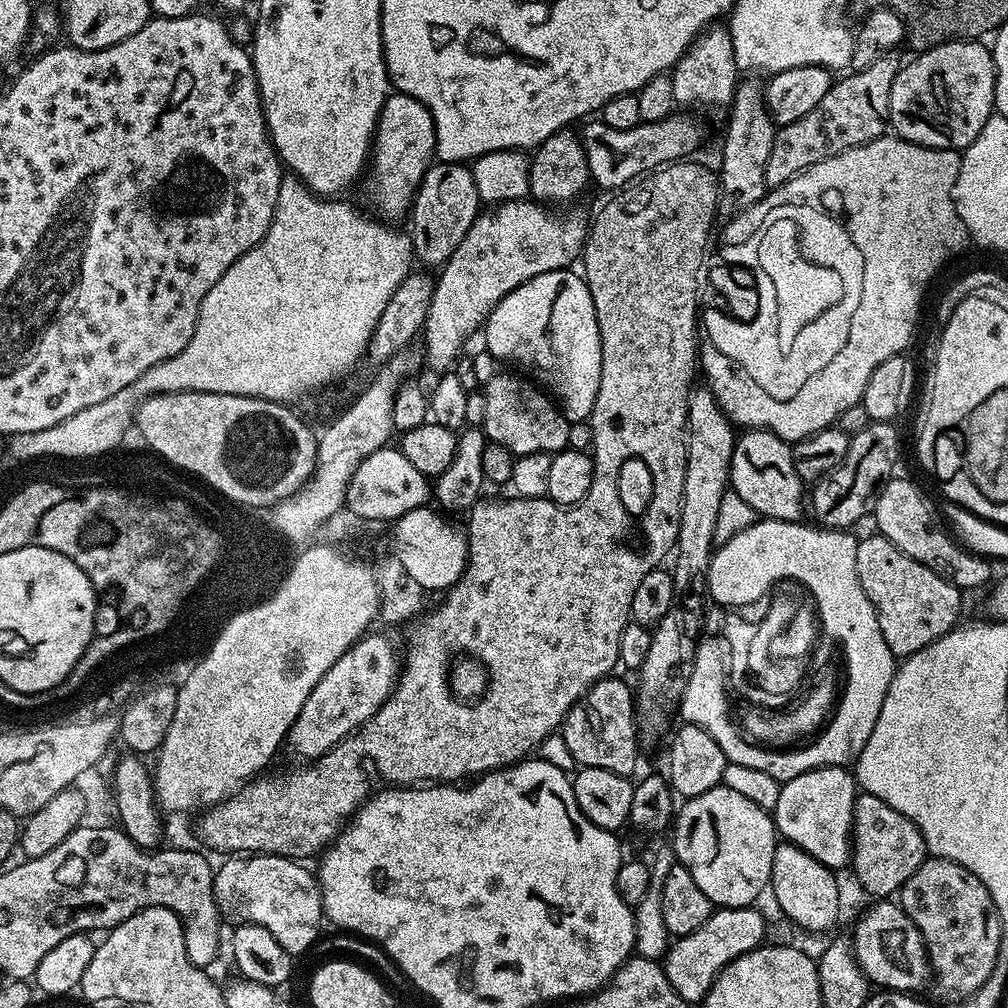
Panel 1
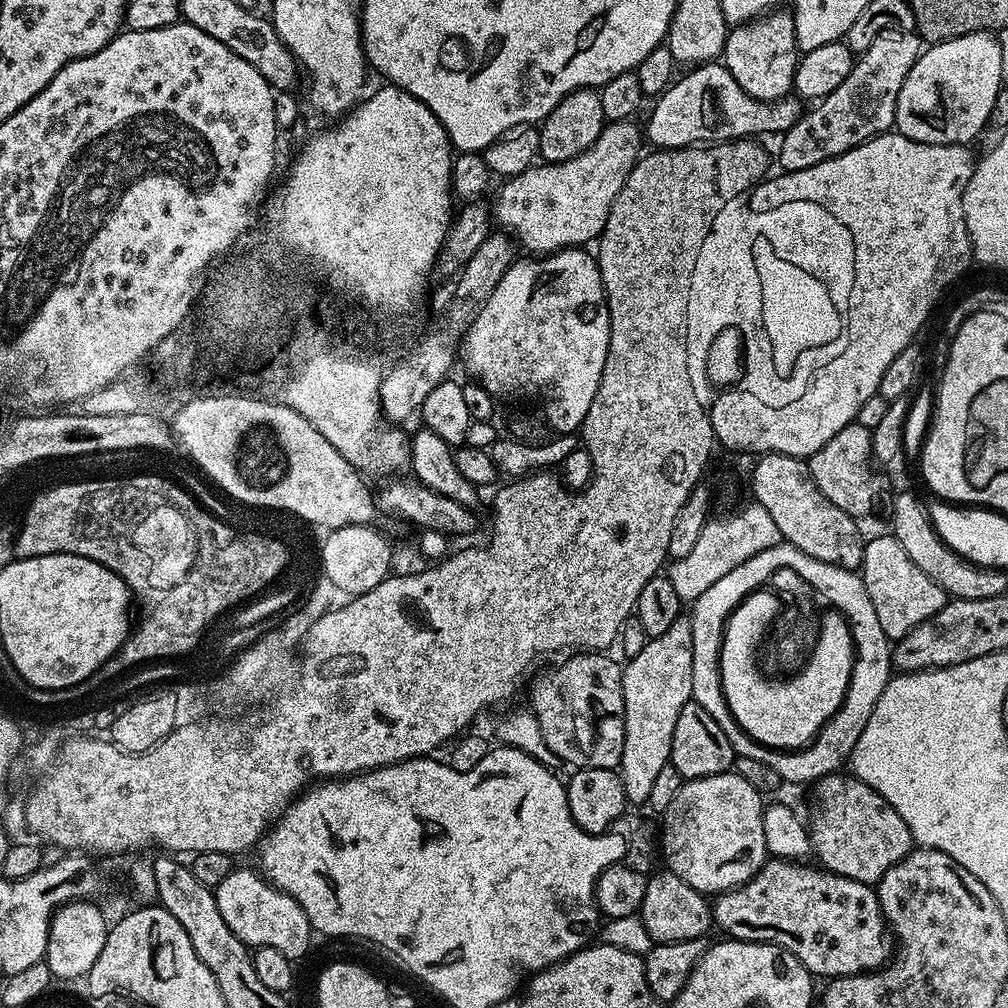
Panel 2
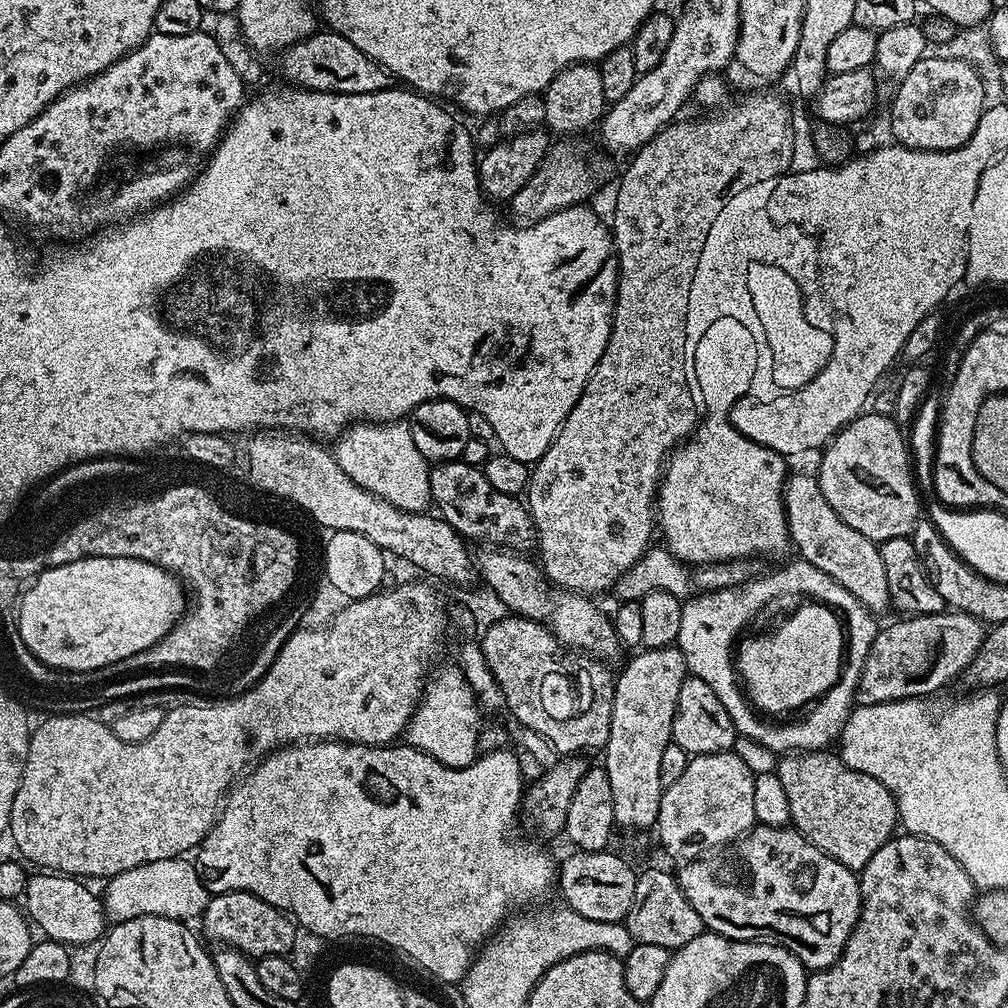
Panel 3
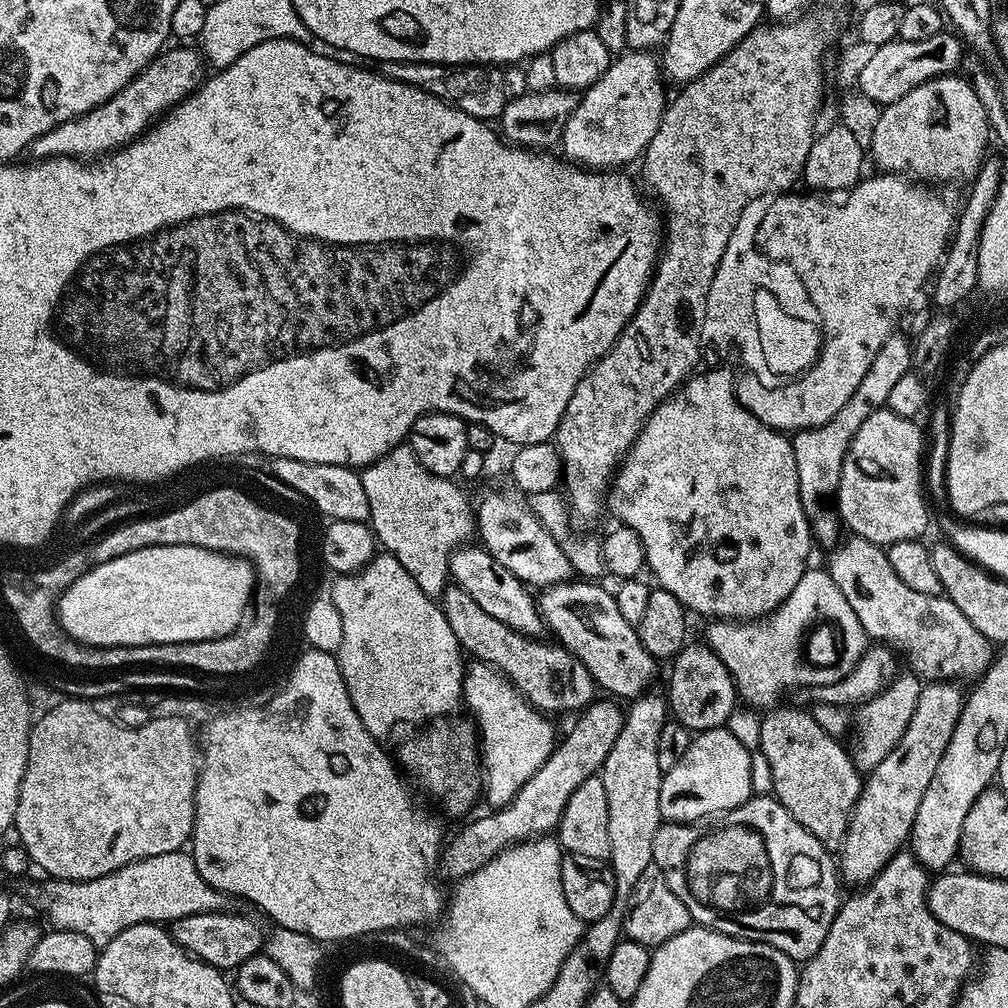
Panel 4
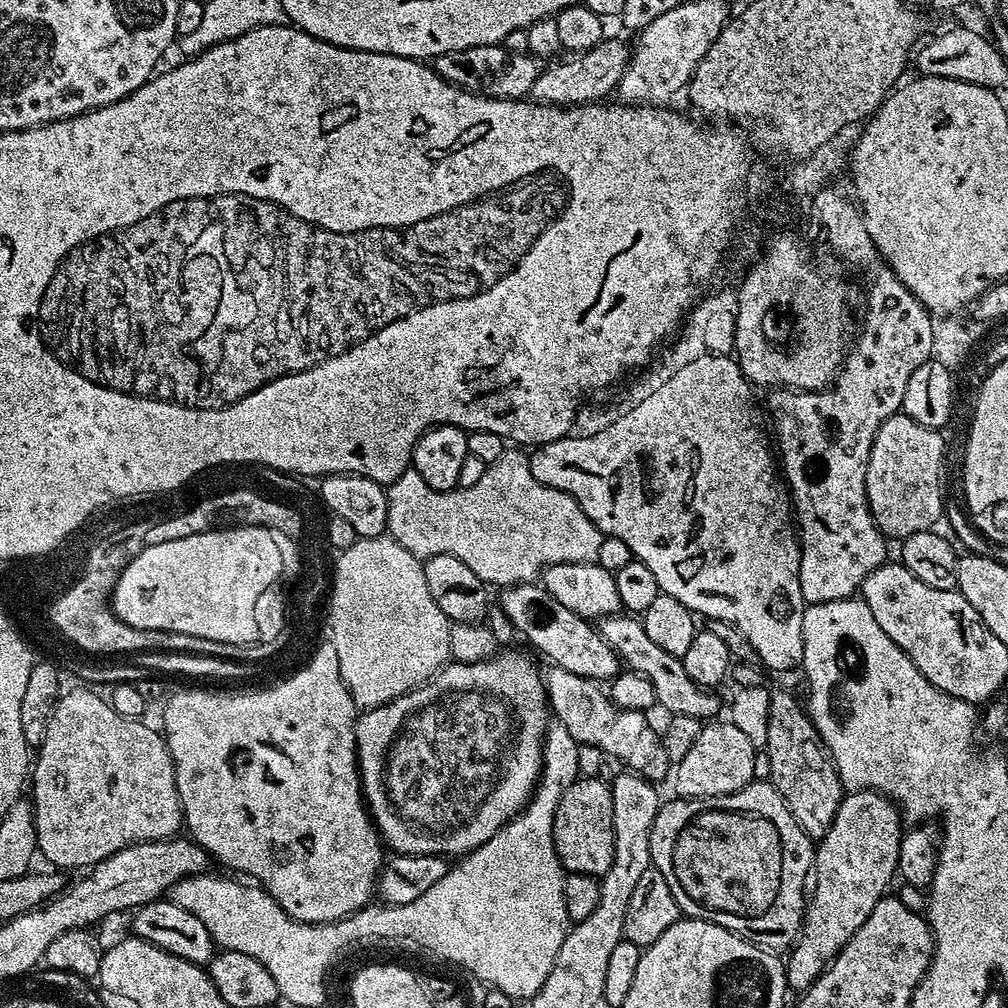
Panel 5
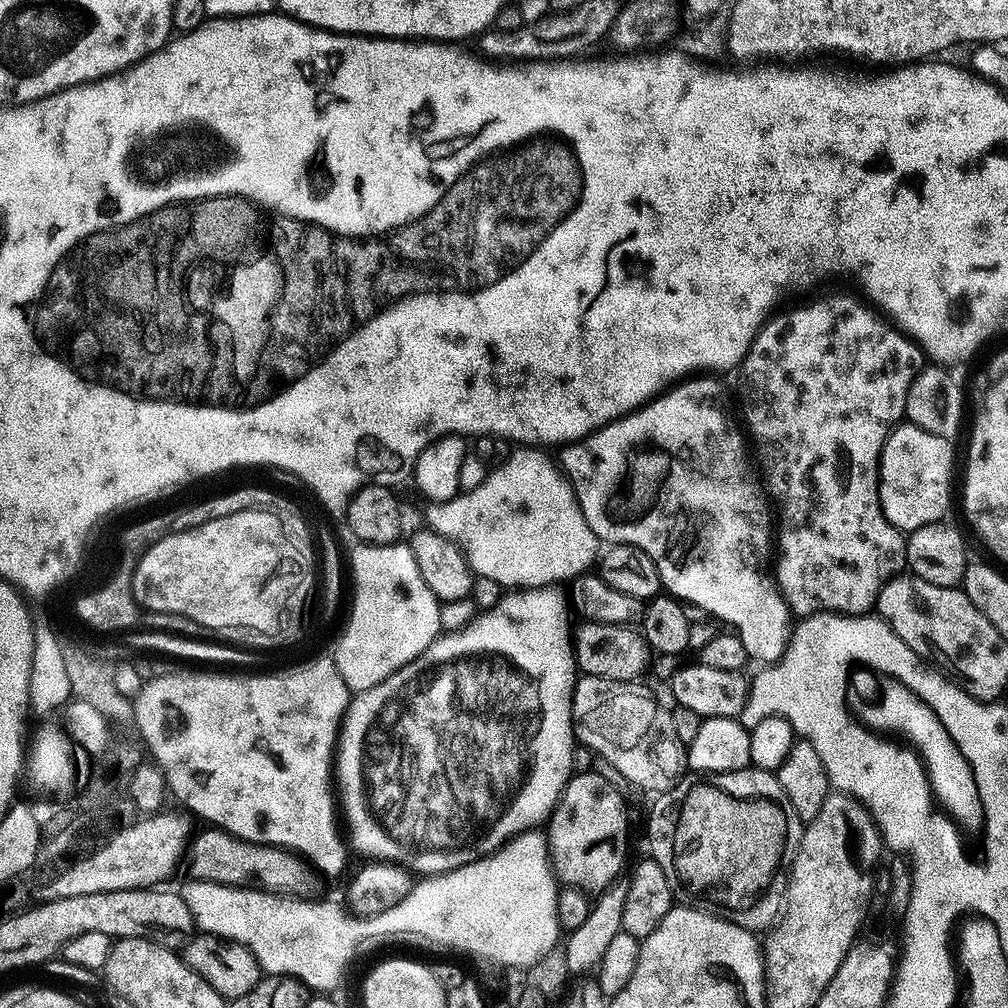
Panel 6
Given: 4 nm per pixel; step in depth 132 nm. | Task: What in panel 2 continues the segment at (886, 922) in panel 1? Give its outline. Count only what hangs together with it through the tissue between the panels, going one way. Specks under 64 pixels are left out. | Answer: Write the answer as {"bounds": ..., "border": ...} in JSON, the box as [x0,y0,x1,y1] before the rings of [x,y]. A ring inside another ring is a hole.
{"bounds":[712,859,894,978],"border":[[[769,859],[750,882],[715,897],[712,904],[715,927],[734,940],[777,944],[790,950],[790,954],[798,957],[816,978],[853,976],[884,967],[894,955],[894,937],[886,930],[875,887],[854,882],[854,878],[836,876],[819,866],[811,868],[808,864],[790,859]]]}

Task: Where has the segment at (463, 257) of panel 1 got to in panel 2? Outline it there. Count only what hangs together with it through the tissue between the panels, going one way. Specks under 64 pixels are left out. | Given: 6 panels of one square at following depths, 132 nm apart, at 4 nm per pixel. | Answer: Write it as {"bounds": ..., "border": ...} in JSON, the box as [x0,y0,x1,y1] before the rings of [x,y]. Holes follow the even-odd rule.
{"bounds":[490,120,642,254],"border":[[[632,120],[605,123],[602,134],[589,148],[561,164],[533,166],[505,179],[490,208],[501,229],[528,254],[551,254],[563,248],[588,246],[606,226],[610,206],[622,190],[630,170],[642,155],[642,128]]]}

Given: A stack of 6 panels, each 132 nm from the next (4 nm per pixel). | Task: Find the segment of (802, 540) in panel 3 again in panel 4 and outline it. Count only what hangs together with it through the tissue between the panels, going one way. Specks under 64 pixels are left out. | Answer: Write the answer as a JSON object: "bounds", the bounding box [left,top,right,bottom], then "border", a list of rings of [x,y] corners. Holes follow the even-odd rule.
{"bounds":[826,534,993,682],"border":[[[855,534],[847,538],[848,541],[845,539],[839,546],[831,549],[832,557],[828,560],[826,571],[838,586],[838,590],[842,590],[842,598],[850,602],[850,610],[858,614],[858,622],[864,628],[865,637],[872,639],[873,636],[876,639],[873,641],[895,650],[902,656],[904,652],[905,658],[912,663],[911,671],[928,682],[965,682],[964,680],[970,679],[971,676],[983,676],[993,661],[993,641],[987,640],[974,626],[974,622],[970,622],[970,618],[966,618],[966,614],[962,614],[962,610],[958,610],[958,606],[954,606],[954,602],[947,596],[918,594],[918,590],[910,590],[910,586],[906,586],[906,582],[902,582],[902,578],[894,574],[894,566],[890,566],[890,558],[881,545]]]}

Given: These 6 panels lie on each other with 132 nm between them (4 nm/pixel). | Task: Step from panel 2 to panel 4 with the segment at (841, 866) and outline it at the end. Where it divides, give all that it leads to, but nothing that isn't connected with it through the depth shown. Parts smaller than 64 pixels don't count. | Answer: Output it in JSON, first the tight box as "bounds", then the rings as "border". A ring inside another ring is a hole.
{"bounds":[760,707,862,850],"border":[[[773,707],[763,713],[760,720],[760,751],[770,764],[773,779],[772,791],[782,806],[801,824],[818,842],[822,842],[829,850],[839,849],[846,838],[848,823],[852,817],[854,806],[860,797],[862,773],[852,761],[849,749],[840,745],[835,736],[826,734],[818,722],[814,722],[811,711],[800,708]]]}

